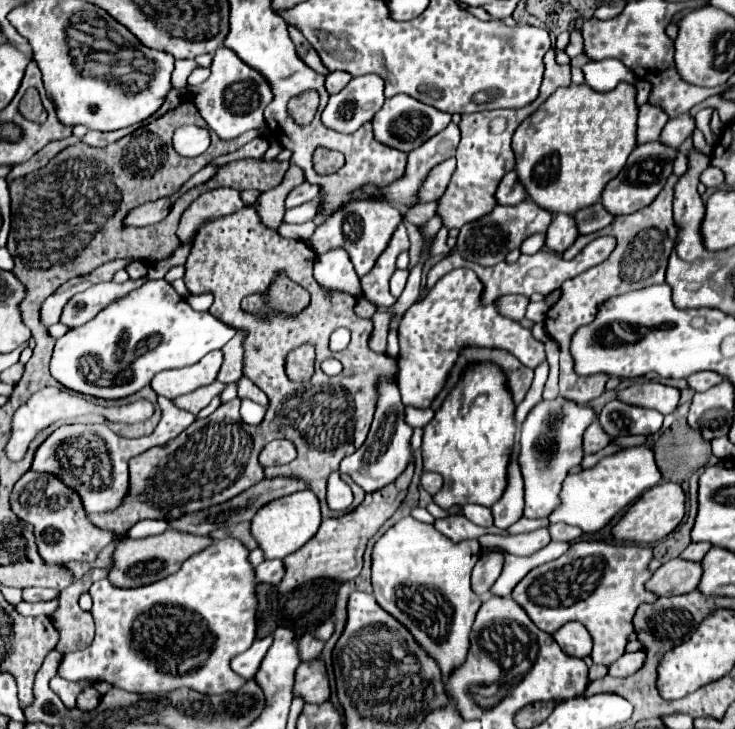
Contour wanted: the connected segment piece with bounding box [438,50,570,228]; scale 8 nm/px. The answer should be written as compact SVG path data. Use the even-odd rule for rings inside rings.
M550 50L544 56L544 64L546 64L546 72L544 72L544 82L540 88L538 98L522 108L504 108L504 110L486 110L486 112L476 112L476 114L464 114L462 122L460 122L460 130L462 130L462 140L460 146L456 150L456 160L458 160L458 168L454 172L454 178L450 180L450 186L446 190L446 194L438 200L438 214L444 220L446 228L462 228L468 222L476 222L478 218L490 214L498 202L496 202L496 188L498 182L504 178L504 174L508 174L510 170L514 170L516 166L516 158L514 158L514 150L510 146L512 142L512 134L518 128L518 124L528 118L532 112L538 110L538 106L556 92L556 88L562 86L570 86L570 64L556 64L554 60L554 50Z

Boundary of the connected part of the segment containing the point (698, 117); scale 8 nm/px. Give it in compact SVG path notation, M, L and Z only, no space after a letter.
M707 107L700 110L695 115L696 127L703 132L706 142L710 146L713 146L715 144L715 135L712 133L709 127L709 122L711 120L714 110L715 109L712 107Z

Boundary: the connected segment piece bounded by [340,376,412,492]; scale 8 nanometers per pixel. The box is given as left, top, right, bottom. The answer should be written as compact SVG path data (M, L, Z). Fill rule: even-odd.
M380 376L376 380L376 392L378 392L378 400L376 400L376 412L374 412L370 434L364 446L352 456L344 458L340 464L340 472L348 474L366 492L380 490L382 486L388 486L390 482L394 482L412 458L412 450L410 450L412 428L404 422L404 404L402 404L396 380L392 376L390 378Z

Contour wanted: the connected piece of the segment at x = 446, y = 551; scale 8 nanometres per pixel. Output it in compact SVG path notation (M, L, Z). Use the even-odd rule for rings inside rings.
M412 516L396 522L374 544L372 586L376 602L402 622L418 646L434 658L444 682L466 662L470 650L470 630L482 604L470 586L470 574L478 558L480 544L476 540L456 544L434 526L418 522Z

